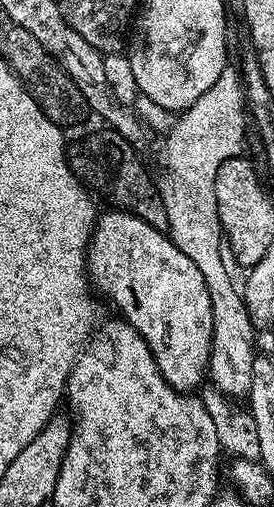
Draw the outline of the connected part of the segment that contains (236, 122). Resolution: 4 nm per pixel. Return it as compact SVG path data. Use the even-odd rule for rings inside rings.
M228 65L224 73L220 73L216 85L212 85L212 89L208 89L208 93L204 93L196 105L181 112L173 120L172 129L165 132L162 179L160 177L164 209L168 209L170 240L178 246L180 253L184 253L184 257L192 257L196 269L200 269L200 274L204 276L204 285L208 285L208 297L212 301L212 349L208 377L221 395L229 395L234 401L245 400L250 393L252 361L256 354L256 325L250 320L239 284L234 284L226 268L224 236L214 190L220 165L243 154L246 127L248 131L244 79L239 68L237 71L234 65Z

